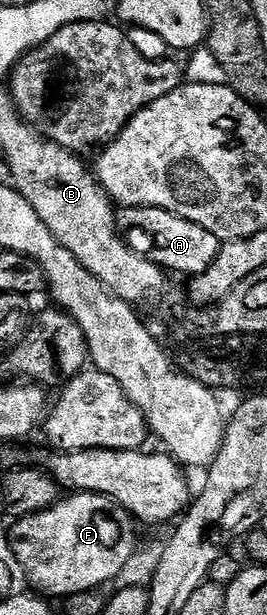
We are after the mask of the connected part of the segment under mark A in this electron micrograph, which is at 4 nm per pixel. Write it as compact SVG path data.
M123 207L118 212L117 223L120 228L132 227L135 231L144 231L151 238L152 251L150 258L164 272L176 271L179 275L194 277L205 273L209 265L219 255L221 240L213 237L209 229L201 229L201 225L193 225L193 221L185 221L185 217L177 217L165 209L156 207Z

